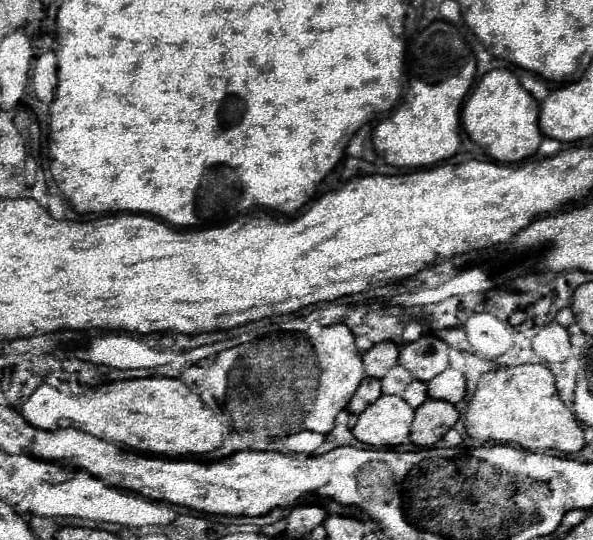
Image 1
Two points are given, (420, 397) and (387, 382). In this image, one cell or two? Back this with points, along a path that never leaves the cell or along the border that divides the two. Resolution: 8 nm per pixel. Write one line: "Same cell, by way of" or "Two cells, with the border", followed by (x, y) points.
Two cells, with the border (401, 396), (404, 392), (404, 389), (406, 389), (406, 387), (413, 381), (413, 379)

